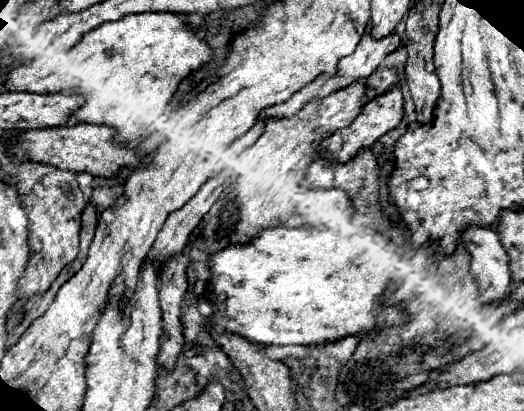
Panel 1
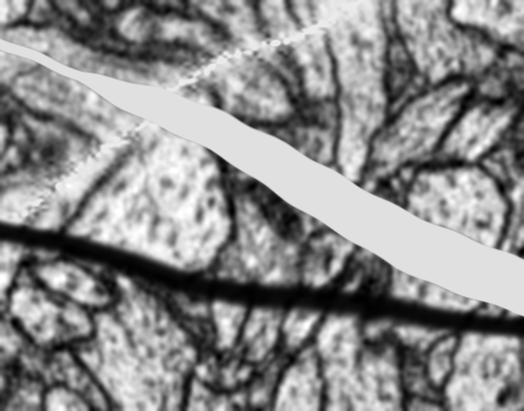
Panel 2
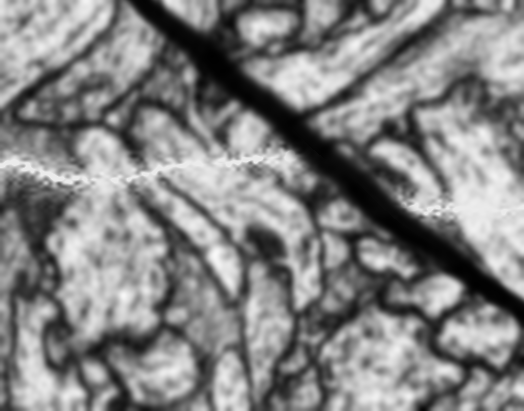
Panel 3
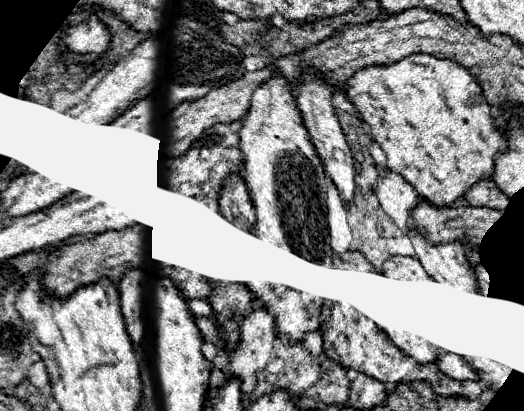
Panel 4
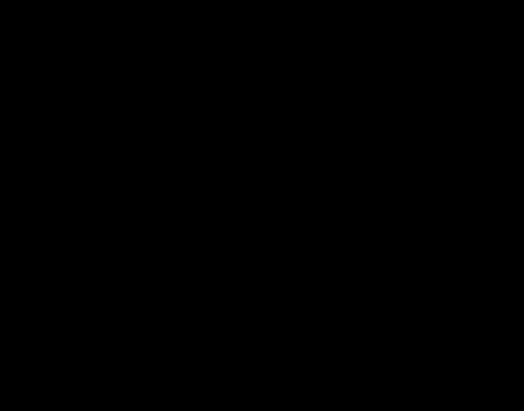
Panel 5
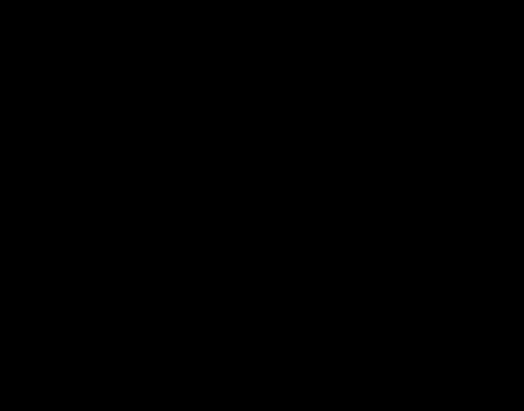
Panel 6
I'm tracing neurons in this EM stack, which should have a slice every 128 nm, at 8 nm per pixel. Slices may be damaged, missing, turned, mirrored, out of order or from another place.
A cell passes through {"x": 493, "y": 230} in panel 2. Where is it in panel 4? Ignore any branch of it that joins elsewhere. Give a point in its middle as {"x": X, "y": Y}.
{"x": 433, "y": 126}

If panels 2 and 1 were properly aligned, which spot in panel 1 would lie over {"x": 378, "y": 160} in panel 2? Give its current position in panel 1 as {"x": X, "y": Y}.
{"x": 164, "y": 168}

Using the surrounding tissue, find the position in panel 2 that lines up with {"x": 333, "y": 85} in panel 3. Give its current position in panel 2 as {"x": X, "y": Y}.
{"x": 149, "y": 46}

